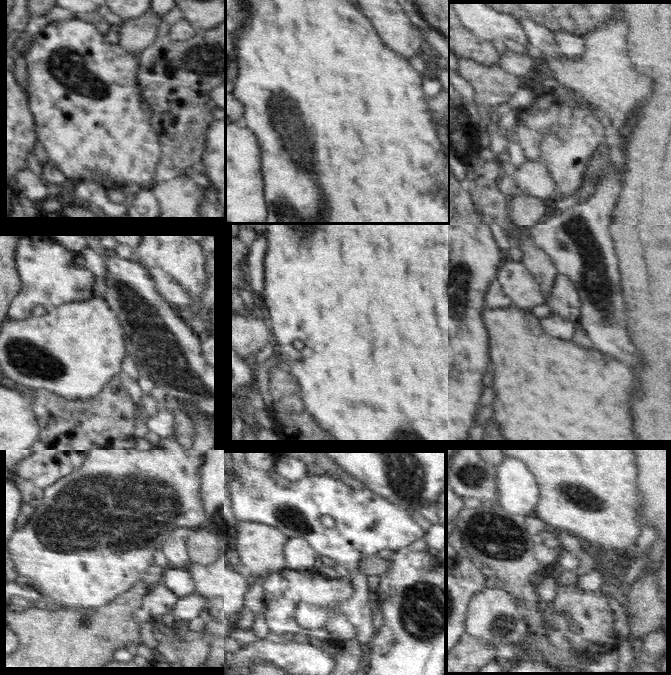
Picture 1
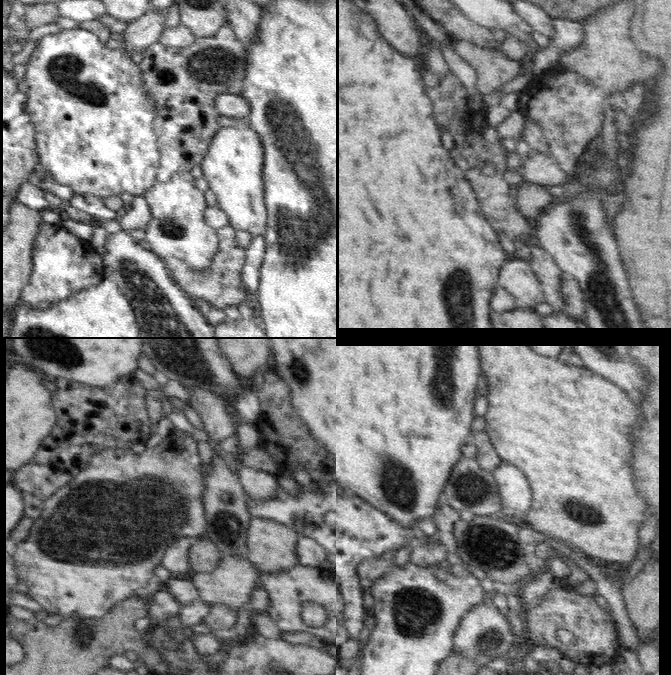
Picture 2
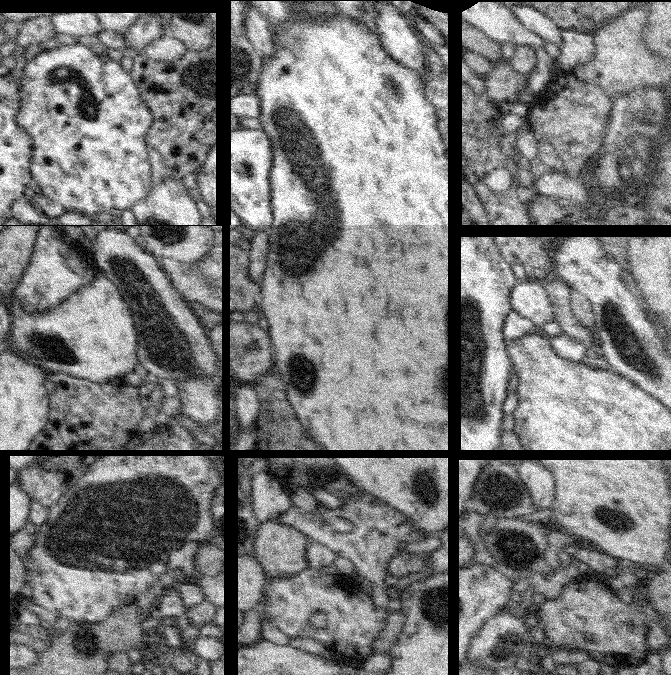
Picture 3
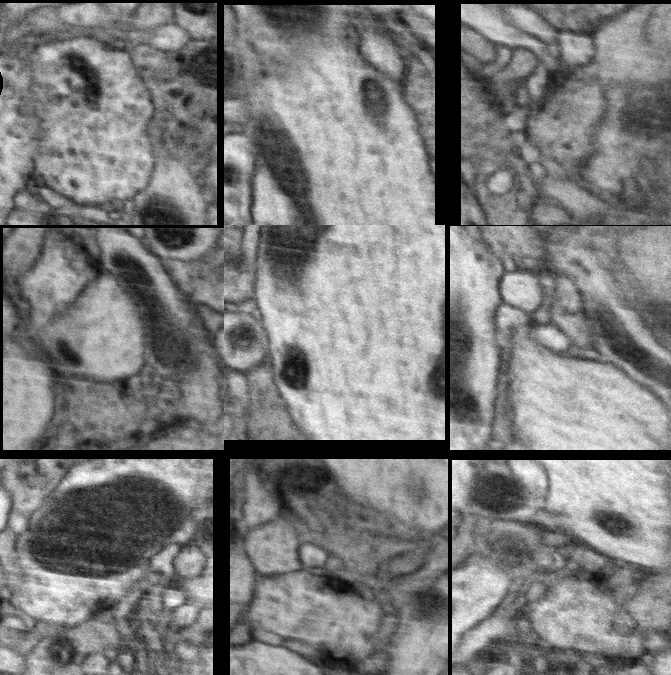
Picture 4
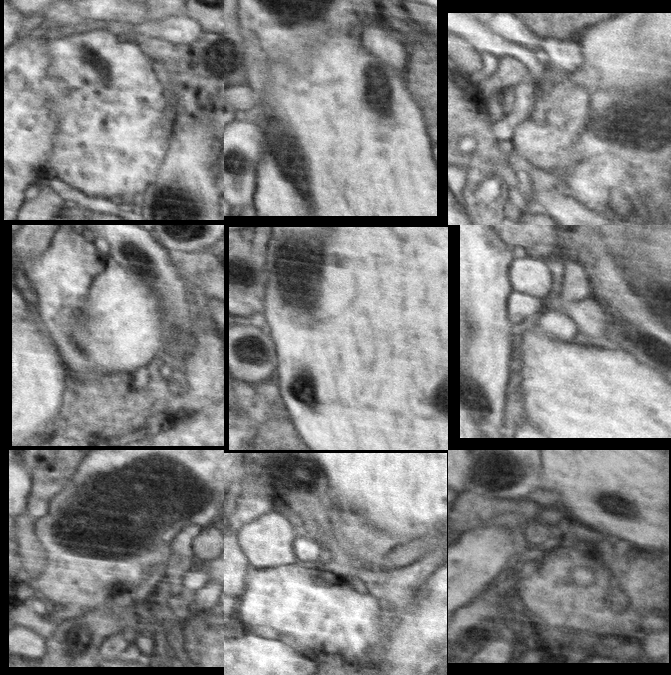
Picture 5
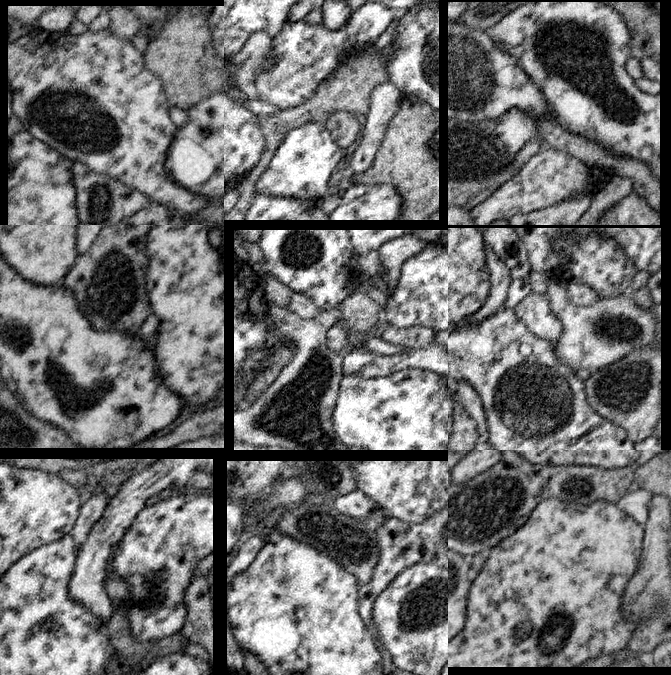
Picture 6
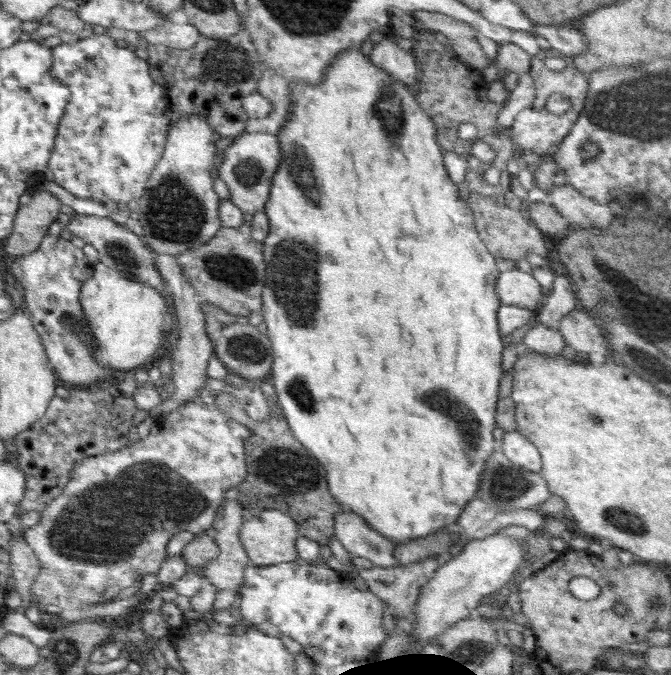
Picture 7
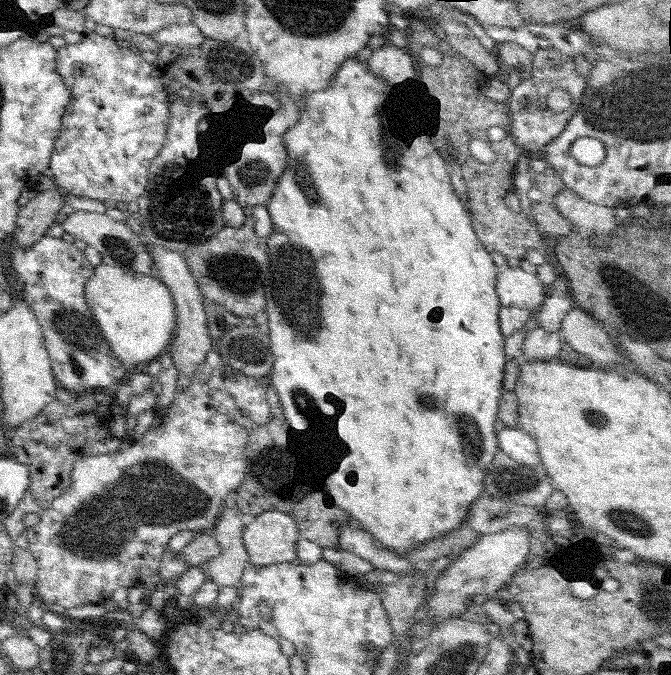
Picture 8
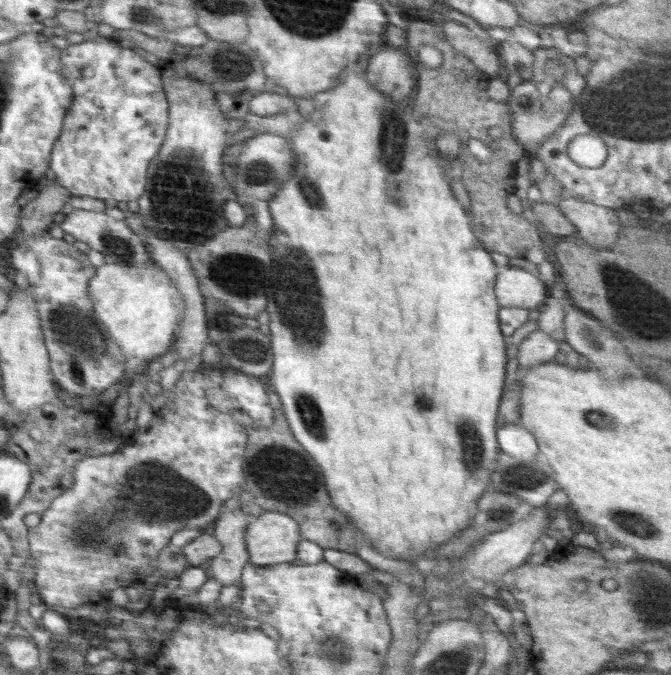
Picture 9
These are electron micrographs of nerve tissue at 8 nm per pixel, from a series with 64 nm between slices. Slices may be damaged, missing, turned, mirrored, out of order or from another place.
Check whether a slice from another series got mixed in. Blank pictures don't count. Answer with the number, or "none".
6

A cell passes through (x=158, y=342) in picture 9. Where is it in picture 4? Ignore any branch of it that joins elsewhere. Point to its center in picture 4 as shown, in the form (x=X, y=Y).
(x=103, y=337)

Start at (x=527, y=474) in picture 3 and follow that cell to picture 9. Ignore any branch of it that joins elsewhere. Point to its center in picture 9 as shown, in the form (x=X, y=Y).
(x=514, y=439)

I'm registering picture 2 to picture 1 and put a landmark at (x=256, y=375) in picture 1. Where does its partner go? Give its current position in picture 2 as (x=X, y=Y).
(x=253, y=386)

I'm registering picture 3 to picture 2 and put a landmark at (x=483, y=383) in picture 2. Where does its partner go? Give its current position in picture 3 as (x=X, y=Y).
(x=510, y=386)

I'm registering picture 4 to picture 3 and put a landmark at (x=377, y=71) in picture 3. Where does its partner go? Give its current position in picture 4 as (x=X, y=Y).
(x=357, y=75)

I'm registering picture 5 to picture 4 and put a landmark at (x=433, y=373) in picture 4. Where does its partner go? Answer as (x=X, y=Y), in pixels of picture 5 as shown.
(x=441, y=386)

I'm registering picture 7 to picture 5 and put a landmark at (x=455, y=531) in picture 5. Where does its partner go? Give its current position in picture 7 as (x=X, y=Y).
(x=457, y=544)

